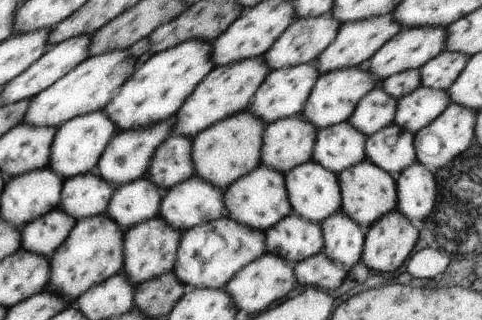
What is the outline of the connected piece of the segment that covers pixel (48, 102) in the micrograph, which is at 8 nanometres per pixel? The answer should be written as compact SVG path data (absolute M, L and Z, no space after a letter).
M132 48L87 57L87 60L78 64L71 72L31 98L23 123L38 127L60 127L76 116L104 110L119 87L135 72L138 57L139 53Z

